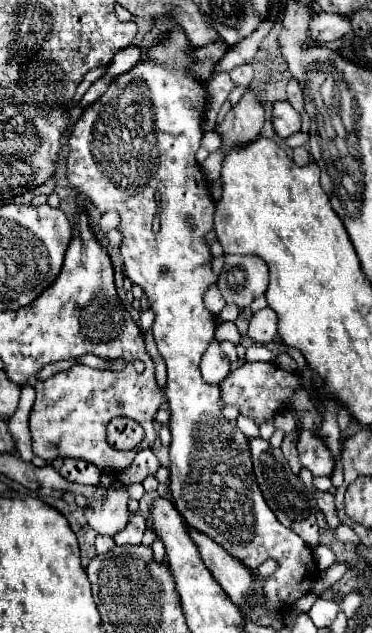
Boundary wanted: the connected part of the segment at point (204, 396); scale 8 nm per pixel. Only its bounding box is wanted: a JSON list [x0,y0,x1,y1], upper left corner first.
[67,22,317,614]

